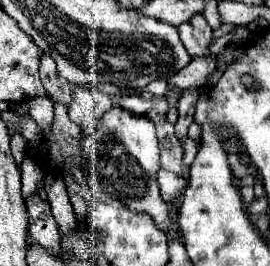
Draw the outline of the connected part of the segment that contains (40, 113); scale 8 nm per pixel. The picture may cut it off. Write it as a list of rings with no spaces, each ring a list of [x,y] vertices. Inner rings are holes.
[[[32,98],[32,102],[30,102],[30,118],[42,130],[50,130],[52,128],[52,118],[54,118],[52,100],[50,98]]]

